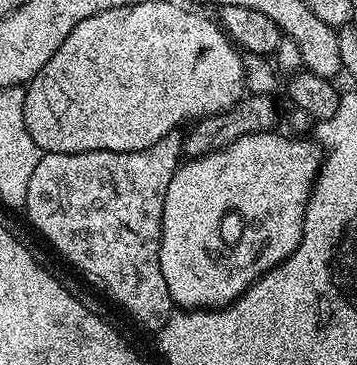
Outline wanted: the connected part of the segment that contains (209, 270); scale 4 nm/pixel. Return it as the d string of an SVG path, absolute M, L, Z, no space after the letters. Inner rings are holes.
M281 131L268 133L252 133L235 139L222 149L212 153L204 153L201 157L186 160L177 166L171 183L167 183L167 195L163 199L163 223L161 224L161 246L159 247L159 267L163 267L163 280L167 283L167 291L171 291L174 306L182 310L219 309L230 305L237 297L242 297L255 282L267 271L275 268L280 261L287 259L299 247L303 235L303 219L305 208L309 202L309 191L317 180L317 172L321 169L323 150L316 140L300 141L297 137L284 137Z

